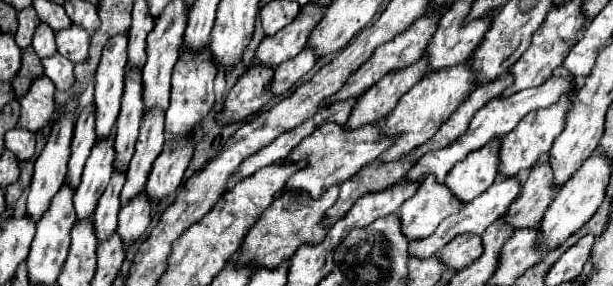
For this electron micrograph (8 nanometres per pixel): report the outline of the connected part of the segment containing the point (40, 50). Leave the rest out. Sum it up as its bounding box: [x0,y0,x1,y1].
[33,22,57,58]

